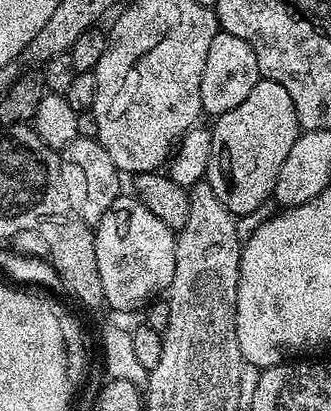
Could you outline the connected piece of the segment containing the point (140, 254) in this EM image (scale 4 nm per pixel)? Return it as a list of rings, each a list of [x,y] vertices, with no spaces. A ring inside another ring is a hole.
[[[120,195],[113,203],[113,207],[109,207],[105,215],[101,215],[99,224],[94,226],[93,232],[97,251],[97,271],[101,271],[103,299],[108,306],[112,305],[115,309],[135,309],[143,304],[146,306],[171,285],[175,266],[176,234],[168,225],[161,223],[161,219],[157,219],[157,215],[153,215],[153,211],[149,211],[149,207],[145,207],[138,197]]]

